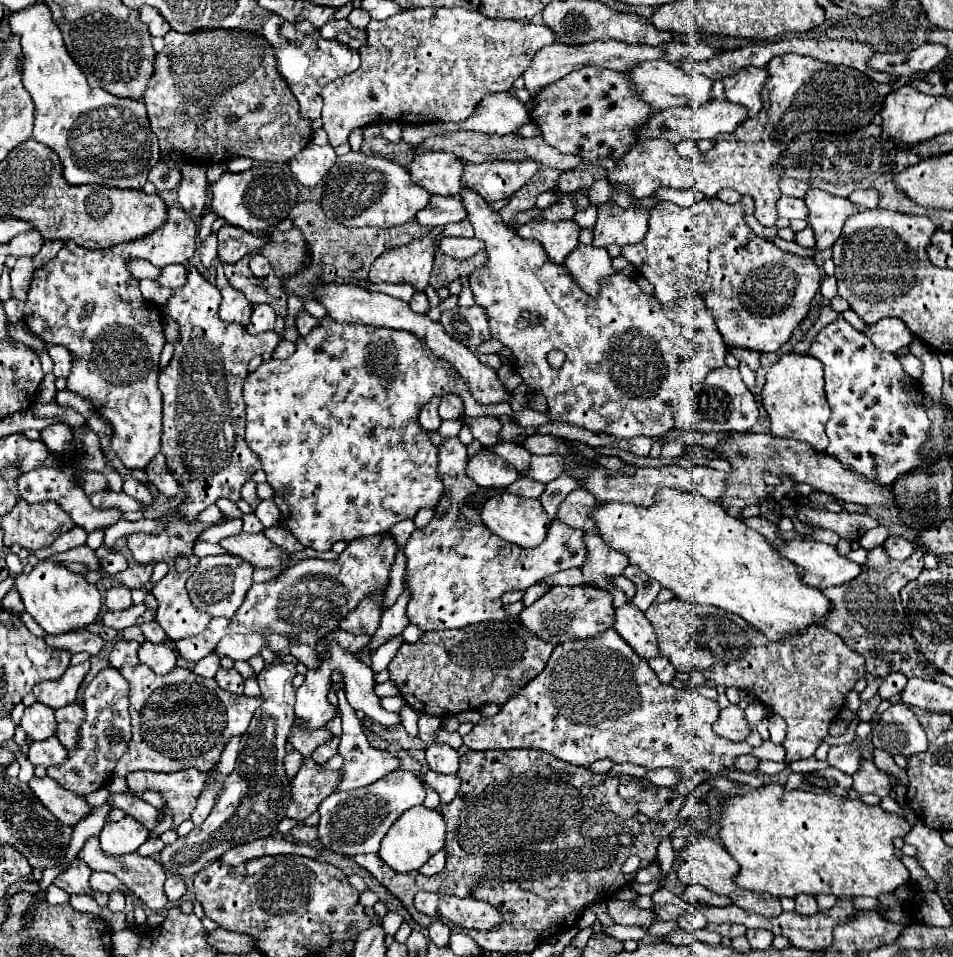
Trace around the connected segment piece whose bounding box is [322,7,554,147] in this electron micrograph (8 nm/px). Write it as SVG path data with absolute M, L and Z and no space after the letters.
M464 7L404 9L384 21L370 21L366 33L366 45L358 49L362 57L360 67L354 73L328 83L322 89L322 129L326 131L328 143L332 147L346 143L352 129L366 127L378 121L466 121L486 93L510 89L512 83L524 73L524 67L528 67L528 61L532 61L532 53L554 41L554 33L544 25L490 19L478 11L470 11Z

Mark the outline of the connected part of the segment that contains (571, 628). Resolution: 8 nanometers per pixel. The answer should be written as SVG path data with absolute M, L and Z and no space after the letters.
M590 585L552 587L540 601L532 603L530 607L524 607L524 611L520 613L520 621L524 621L524 625L528 625L528 629L532 629L538 637L544 637L544 641L558 645L564 641L588 639L612 627L614 605L612 605L612 597L608 597L608 591L598 587L590 587Z

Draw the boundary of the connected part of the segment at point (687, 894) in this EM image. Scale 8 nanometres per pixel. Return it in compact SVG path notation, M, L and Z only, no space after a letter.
M688 885L680 897L688 903L702 903L702 905L712 905L712 907L724 907L732 903L728 897L716 895L710 889L704 889L702 885Z

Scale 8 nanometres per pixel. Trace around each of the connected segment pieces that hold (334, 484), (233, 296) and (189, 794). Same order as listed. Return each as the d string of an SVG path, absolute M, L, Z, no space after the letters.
M322 317L320 323L306 335L296 341L296 353L288 359L272 359L264 361L254 373L250 373L244 381L244 403L246 403L246 443L262 461L262 471L266 473L266 483L274 489L274 503L280 509L280 523L292 531L292 535L304 545L314 551L330 551L336 541L354 541L360 537L370 537L376 533L386 533L392 525L404 519L414 519L420 509L436 509L438 501L442 499L444 485L438 477L438 449L432 445L428 433L418 423L420 409L430 403L432 397L442 395L458 395L464 402L464 414L471 417L491 415L490 406L480 405L468 391L468 385L462 377L448 365L446 361L438 359L434 353L428 353L424 341L418 339L414 333L404 329L388 329L388 327L372 327L360 323L338 323Z
M218 267L218 279L216 279L216 287L222 293L222 305L220 305L220 319L226 323L240 323L240 325L248 325L250 315L252 315L252 305L248 303L248 299L244 297L244 293L238 293L228 279L224 277L222 267Z
M212 767L210 771L198 771L198 769L180 769L176 773L152 773L152 771L134 771L130 775L126 775L126 783L128 783L128 789L136 795L142 795L144 791L156 791L162 795L164 799L164 809L160 809L160 817L158 821L164 821L164 811L170 809L172 811L172 827L176 829L182 821L190 819L194 807L196 807L196 799L200 797L202 789L206 787L208 783L208 777L216 773L216 767Z

